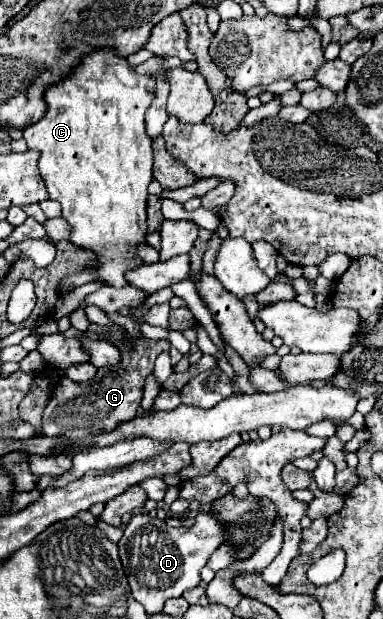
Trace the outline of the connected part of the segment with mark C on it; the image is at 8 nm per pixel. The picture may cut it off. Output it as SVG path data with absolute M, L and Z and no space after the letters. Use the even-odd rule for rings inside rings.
M97 48L79 58L71 74L45 88L45 116L23 130L23 138L31 150L39 150L39 174L47 186L49 198L57 200L63 208L63 218L73 226L71 242L89 248L97 254L93 266L99 270L99 280L109 286L127 286L125 272L137 268L143 260L135 254L135 244L143 242L147 232L145 206L147 186L153 180L153 148L151 138L145 134L145 112L155 98L155 80L149 74L137 74L127 58L119 56L115 48ZM103 260L115 260L115 266L103 268Z

